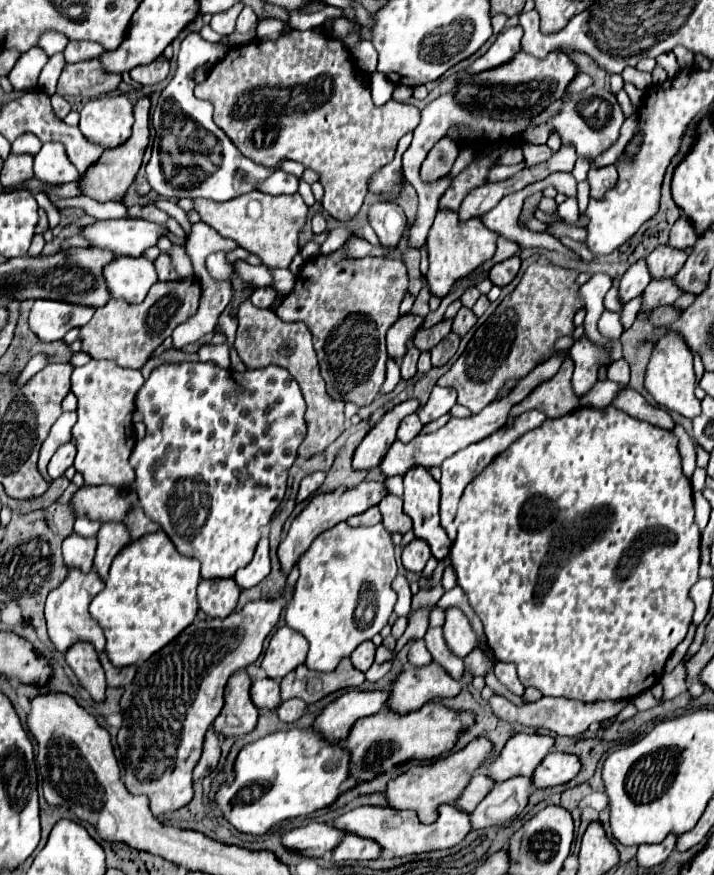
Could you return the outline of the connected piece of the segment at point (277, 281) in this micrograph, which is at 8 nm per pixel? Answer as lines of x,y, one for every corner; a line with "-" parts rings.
278,269
278,271
272,271
274,275
274,289
280,297
286,297
292,293
294,289
294,283
296,283
296,277
288,271
288,269

